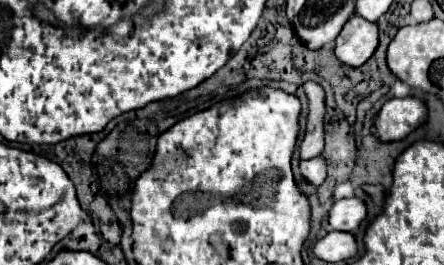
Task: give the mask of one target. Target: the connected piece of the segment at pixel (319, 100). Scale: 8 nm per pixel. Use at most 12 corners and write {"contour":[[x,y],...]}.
{"contour":[[306,82],[306,132],[300,160],[320,156],[324,148],[324,90]]}

